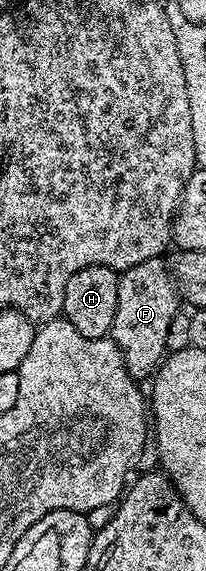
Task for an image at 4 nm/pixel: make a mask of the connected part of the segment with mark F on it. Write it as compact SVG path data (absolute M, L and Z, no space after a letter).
M159 257L140 261L140 265L132 265L118 276L116 321L109 338L120 349L127 373L139 381L149 380L162 366L167 354L168 325L172 325L172 321L180 314L180 292L171 268L164 260Z

